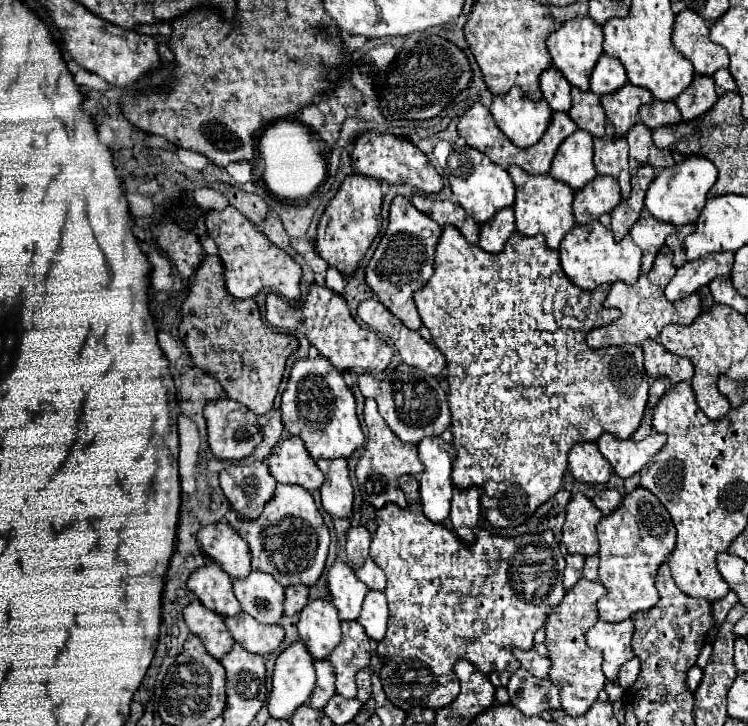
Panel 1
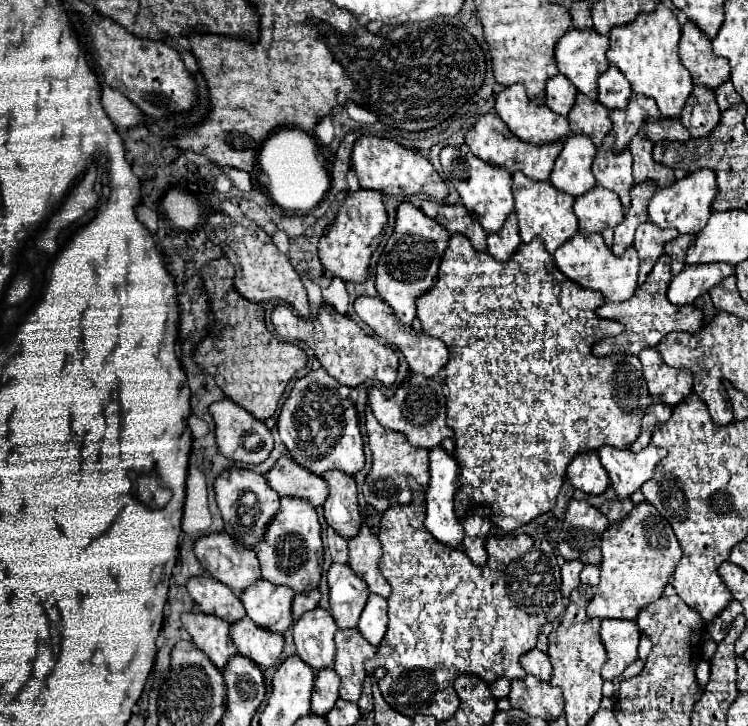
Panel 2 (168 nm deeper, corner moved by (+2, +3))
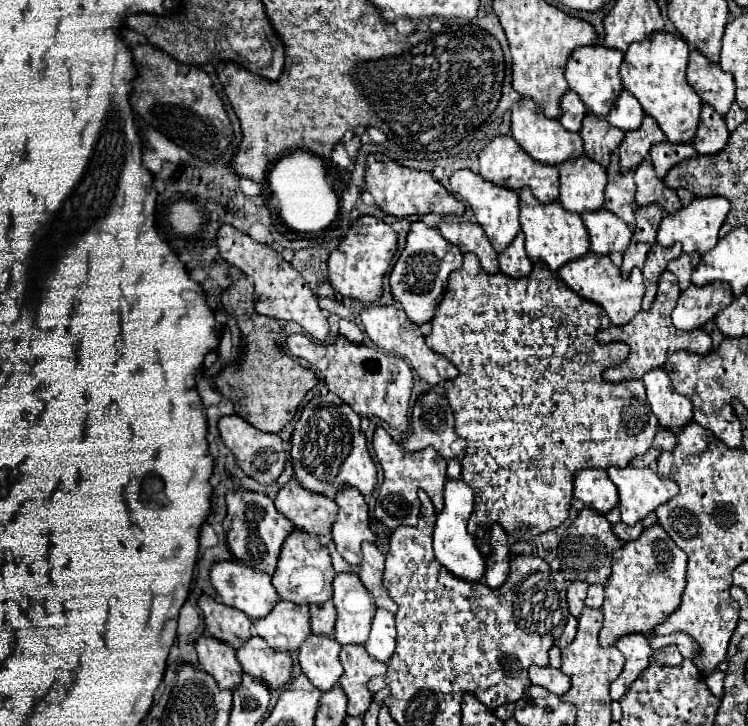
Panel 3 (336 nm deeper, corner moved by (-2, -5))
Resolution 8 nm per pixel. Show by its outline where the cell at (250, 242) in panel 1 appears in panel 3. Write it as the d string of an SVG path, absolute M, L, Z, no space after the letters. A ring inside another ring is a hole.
M220 226L218 234L216 234L216 242L218 242L218 250L220 256L240 268L244 272L244 276L248 276L254 282L254 308L258 310L258 314L262 316L270 316L270 318L278 318L278 320L294 320L298 322L314 340L318 342L326 342L328 338L328 322L326 316L322 314L312 290L308 288L306 280L268 244L260 244L256 242L252 236L236 230L234 226Z

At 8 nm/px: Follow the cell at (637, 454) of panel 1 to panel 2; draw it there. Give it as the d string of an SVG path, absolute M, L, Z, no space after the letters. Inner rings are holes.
M650 444L644 450L640 450L638 454L634 454L630 450L602 446L598 450L598 456L600 456L604 470L610 476L610 482L612 482L612 488L616 490L616 496L626 500L636 490L640 490L644 482L652 480L654 468L666 456L666 450Z

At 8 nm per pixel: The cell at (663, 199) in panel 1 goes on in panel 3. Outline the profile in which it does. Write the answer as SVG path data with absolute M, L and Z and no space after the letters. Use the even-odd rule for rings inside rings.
M710 196L710 198L694 198L688 206L682 206L678 212L668 214L662 218L658 228L658 244L672 246L674 242L680 242L684 252L708 252L718 242L718 230L730 210L730 202L724 196Z

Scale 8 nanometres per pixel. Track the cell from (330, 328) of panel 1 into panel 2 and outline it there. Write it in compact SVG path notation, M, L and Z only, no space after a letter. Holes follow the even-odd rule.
M324 304L314 320L290 320L290 310L278 306L272 312L272 324L282 340L304 342L314 352L320 366L348 388L356 388L368 380L378 380L386 388L390 388L396 380L400 362L398 352L392 346L382 344L378 338L368 336L354 320L350 320L348 316L340 316L332 306Z

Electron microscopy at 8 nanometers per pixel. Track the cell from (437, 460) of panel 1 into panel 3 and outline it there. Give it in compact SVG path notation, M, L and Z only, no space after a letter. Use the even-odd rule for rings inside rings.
M448 478L444 484L444 508L436 518L432 538L434 538L436 560L444 568L448 568L454 576L476 582L476 580L482 580L484 576L484 560L482 560L480 550L474 544L474 538L466 532L466 524L468 524L472 508L474 508L474 492L470 490L470 486L462 480Z

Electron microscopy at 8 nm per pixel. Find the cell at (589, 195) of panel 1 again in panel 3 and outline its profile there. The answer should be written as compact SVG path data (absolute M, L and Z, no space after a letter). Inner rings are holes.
M594 210L594 214L582 214L584 226L590 236L590 250L596 254L624 252L630 244L632 232L622 218L610 214L610 210Z

